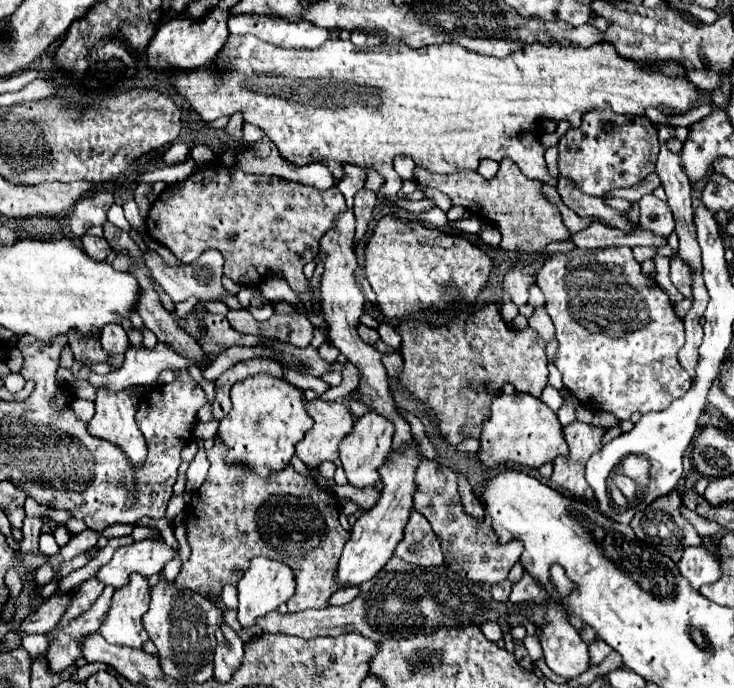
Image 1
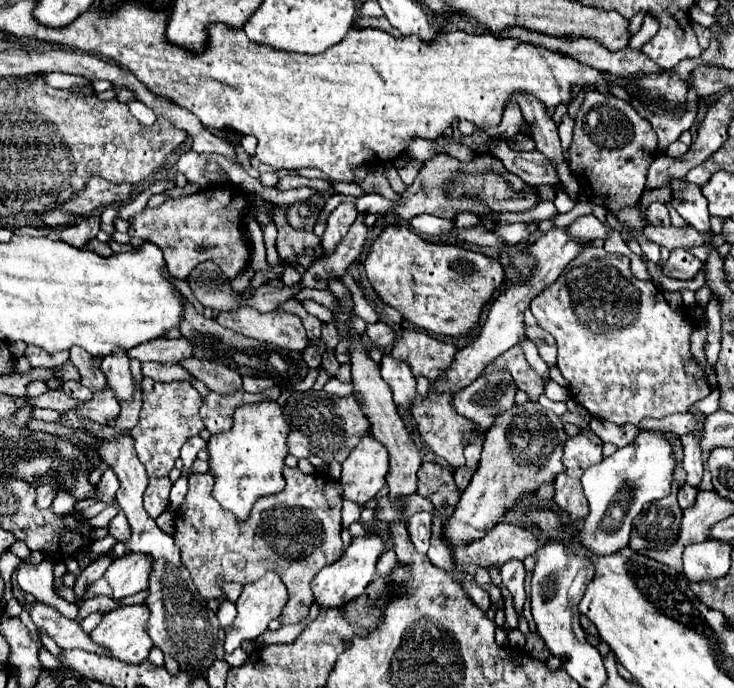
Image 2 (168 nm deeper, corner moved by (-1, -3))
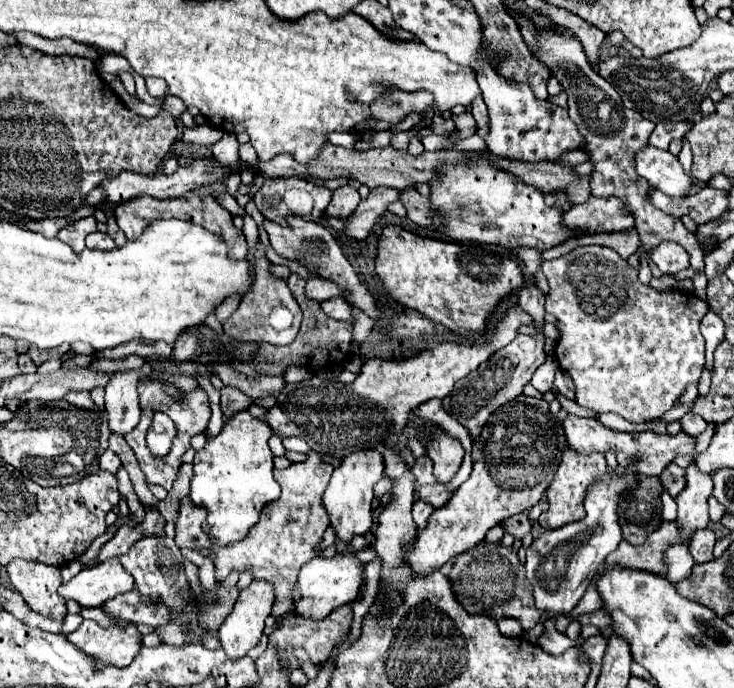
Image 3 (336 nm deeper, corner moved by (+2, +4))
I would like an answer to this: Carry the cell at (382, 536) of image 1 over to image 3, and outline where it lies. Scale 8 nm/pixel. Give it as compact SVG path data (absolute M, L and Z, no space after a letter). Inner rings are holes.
M350 553L334 555L332 559L322 559L322 557L310 559L302 567L298 575L298 583L292 593L294 613L306 619L320 621L326 615L330 615L334 609L352 603L360 591L360 573L362 573L362 563Z

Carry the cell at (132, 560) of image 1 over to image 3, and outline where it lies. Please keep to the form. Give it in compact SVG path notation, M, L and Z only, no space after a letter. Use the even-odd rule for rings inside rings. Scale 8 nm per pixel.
M106 559L98 567L86 567L70 581L62 583L58 595L62 599L74 599L82 607L102 607L106 601L120 593L128 593L134 587L134 579L126 573L118 559Z

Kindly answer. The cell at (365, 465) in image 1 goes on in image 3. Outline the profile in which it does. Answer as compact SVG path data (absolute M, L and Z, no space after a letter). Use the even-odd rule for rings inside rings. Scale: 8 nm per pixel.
M358 451L342 459L340 467L334 469L334 475L328 483L328 489L322 495L322 505L330 517L330 527L336 533L336 539L350 543L356 535L366 535L372 527L372 499L374 485L384 477L384 459L378 451Z

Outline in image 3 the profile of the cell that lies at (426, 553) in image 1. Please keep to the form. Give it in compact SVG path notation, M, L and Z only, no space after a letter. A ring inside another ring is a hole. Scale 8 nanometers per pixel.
M416 501L416 503L414 503L412 517L414 517L414 523L418 525L418 529L424 529L424 527L426 527L426 521L428 521L428 517L432 515L432 511L434 511L434 507L428 505L428 503L424 503L424 501Z

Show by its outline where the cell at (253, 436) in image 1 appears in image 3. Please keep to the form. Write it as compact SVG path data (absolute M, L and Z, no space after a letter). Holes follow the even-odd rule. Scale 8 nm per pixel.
M238 411L220 435L210 437L206 447L196 453L190 499L208 513L202 529L214 545L242 541L250 527L258 523L262 509L280 497L280 485L272 477L274 455L268 447L270 437L272 429L262 419L252 417L248 411Z

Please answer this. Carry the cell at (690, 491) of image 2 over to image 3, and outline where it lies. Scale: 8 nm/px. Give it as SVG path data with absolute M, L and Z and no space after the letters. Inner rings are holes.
M670 463L660 475L660 483L670 493L670 497L676 497L684 489L684 469Z

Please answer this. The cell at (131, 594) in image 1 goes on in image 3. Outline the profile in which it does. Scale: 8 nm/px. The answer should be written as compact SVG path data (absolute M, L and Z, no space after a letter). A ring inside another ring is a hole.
M84 619L84 623L66 637L76 649L98 659L102 665L126 667L138 655L142 647L142 635L134 625L122 629L118 625L102 629L96 621Z

